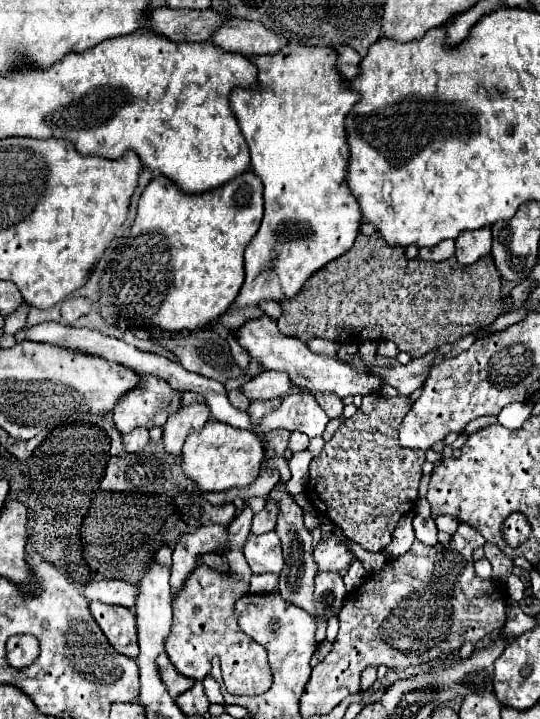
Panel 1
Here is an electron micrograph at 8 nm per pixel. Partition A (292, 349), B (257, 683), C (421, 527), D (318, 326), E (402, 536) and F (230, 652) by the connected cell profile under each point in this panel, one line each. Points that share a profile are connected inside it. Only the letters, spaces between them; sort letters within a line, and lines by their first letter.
A
B F
C
D
E

